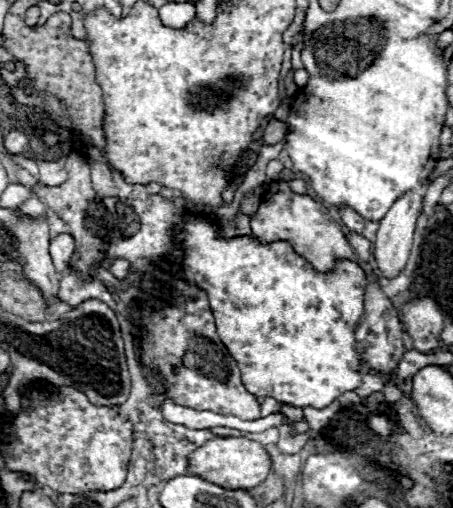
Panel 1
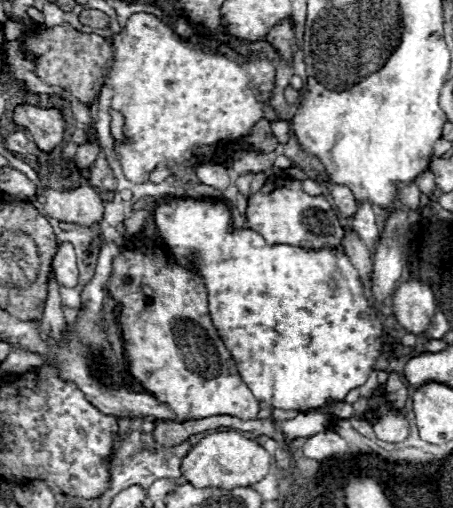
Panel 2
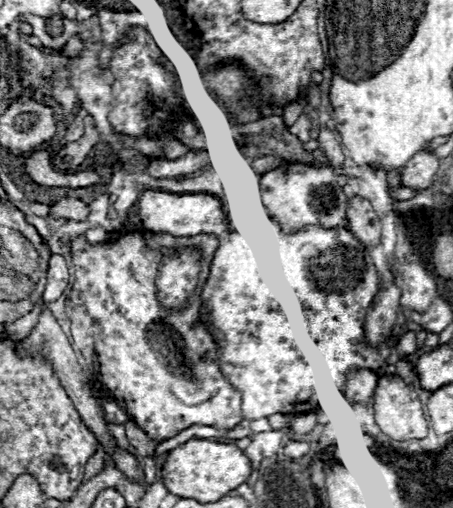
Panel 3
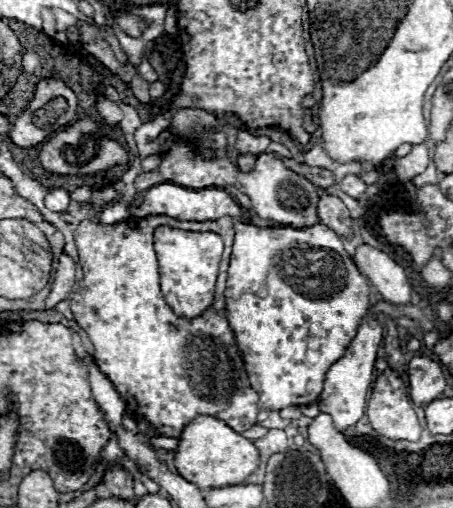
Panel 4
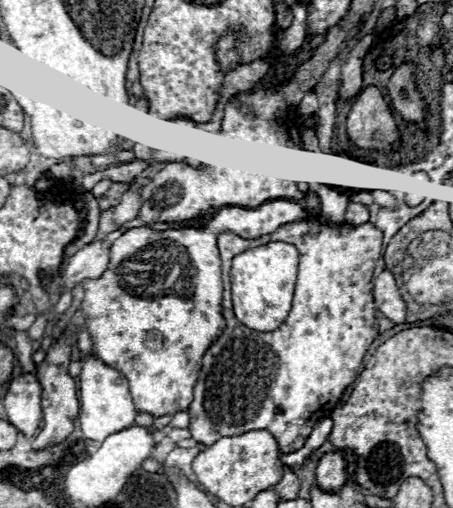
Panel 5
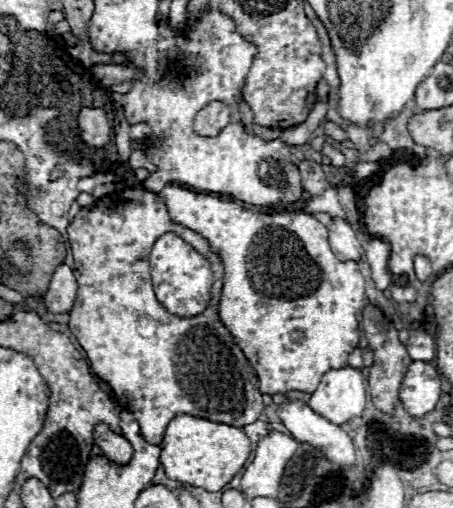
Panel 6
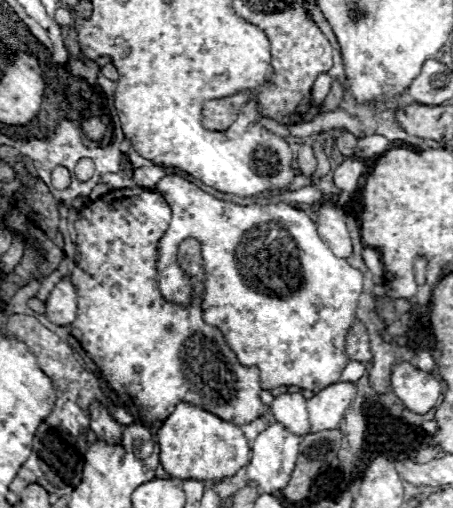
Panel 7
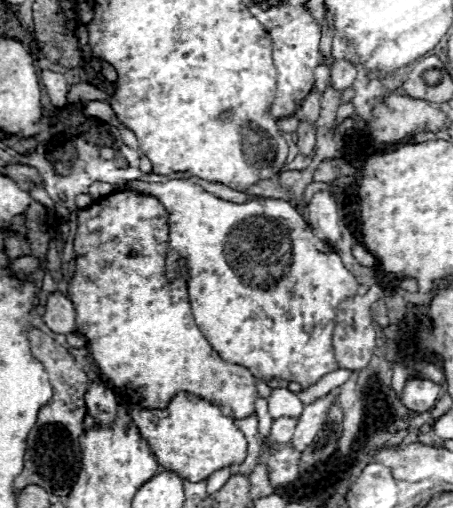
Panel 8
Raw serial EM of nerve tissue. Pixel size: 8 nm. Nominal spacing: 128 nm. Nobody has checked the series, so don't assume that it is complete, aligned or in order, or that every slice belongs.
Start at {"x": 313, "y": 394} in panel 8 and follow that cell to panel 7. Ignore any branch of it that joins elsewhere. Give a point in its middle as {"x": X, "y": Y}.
{"x": 354, "y": 371}

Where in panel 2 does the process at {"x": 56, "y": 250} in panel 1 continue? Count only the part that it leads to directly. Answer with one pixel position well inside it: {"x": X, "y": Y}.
{"x": 65, "y": 269}

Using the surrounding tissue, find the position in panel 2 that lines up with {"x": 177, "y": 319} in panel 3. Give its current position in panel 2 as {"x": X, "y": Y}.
{"x": 193, "y": 310}

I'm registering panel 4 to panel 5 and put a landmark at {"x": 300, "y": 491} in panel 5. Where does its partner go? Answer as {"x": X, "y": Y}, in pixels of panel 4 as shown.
{"x": 149, "y": 481}

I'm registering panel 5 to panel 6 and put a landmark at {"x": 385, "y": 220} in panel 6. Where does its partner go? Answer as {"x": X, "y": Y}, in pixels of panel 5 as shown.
{"x": 64, "y": 229}

